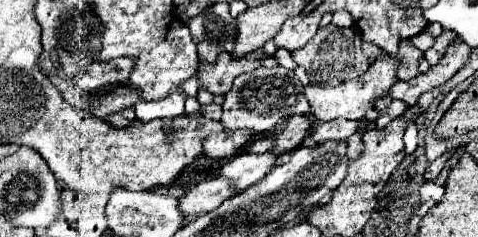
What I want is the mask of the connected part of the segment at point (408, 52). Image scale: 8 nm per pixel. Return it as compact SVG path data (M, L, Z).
M403 40L399 46L401 56L401 68L399 68L399 80L411 80L419 74L419 60L423 58L423 52L417 50L409 40Z

